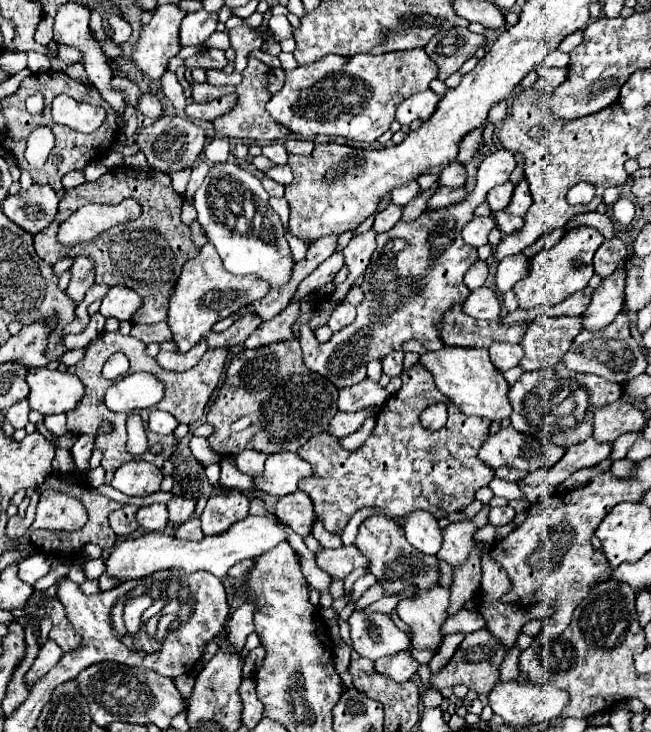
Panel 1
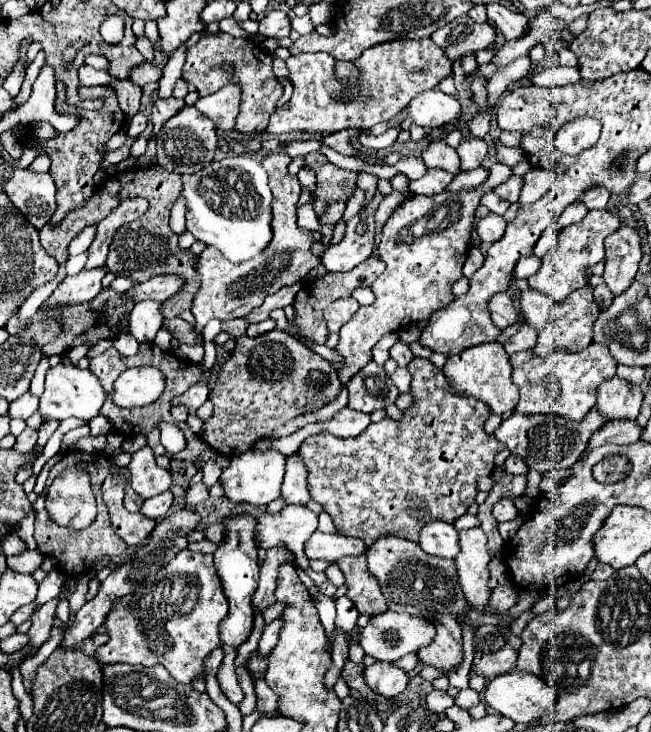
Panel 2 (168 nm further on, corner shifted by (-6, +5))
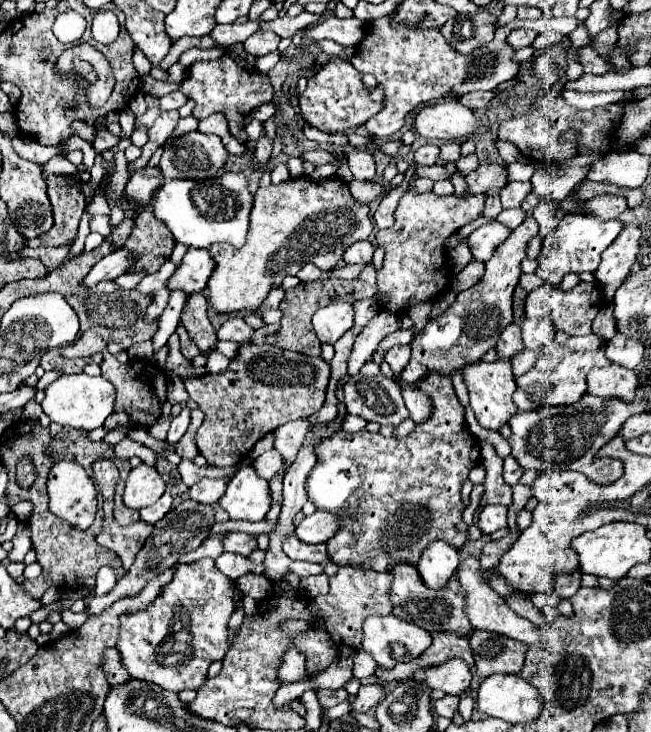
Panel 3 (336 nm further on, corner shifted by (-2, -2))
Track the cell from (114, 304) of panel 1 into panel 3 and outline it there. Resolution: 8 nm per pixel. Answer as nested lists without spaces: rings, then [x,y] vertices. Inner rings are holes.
[[[188,249],[178,265],[176,273],[168,279],[168,291],[184,291],[184,293],[200,293],[206,287],[206,281],[214,269],[214,261],[208,249]]]

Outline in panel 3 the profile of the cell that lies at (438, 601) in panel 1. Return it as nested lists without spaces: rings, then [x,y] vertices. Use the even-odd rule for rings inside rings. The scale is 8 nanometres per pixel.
[[[450,659],[438,667],[422,667],[422,671],[416,671],[414,679],[448,695],[458,695],[470,685],[472,673],[462,659]]]

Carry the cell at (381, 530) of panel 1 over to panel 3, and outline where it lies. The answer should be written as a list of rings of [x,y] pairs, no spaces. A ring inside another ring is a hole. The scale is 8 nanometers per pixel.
[[[396,563],[394,569],[390,571],[392,575],[392,585],[390,585],[390,601],[394,605],[392,613],[408,623],[414,623],[430,633],[434,631],[450,631],[456,635],[466,635],[470,637],[474,633],[474,627],[470,627],[470,621],[464,615],[464,593],[458,585],[458,579],[450,579],[442,591],[434,591],[422,583],[422,577],[418,575],[418,569],[412,565],[412,573],[402,573],[400,569],[404,563]]]

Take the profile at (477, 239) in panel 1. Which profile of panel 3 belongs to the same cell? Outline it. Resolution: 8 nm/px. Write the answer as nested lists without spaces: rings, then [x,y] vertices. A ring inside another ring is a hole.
[[[490,221],[490,223],[478,227],[468,237],[468,247],[478,261],[488,261],[494,255],[494,251],[498,249],[498,245],[504,243],[504,239],[508,239],[508,235],[510,235],[508,227],[504,227],[498,221]]]

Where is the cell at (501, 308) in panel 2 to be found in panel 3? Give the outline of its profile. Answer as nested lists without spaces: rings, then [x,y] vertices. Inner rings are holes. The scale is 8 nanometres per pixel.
[[[510,323],[510,325],[502,331],[502,335],[500,335],[498,343],[496,343],[496,351],[498,351],[500,359],[510,359],[510,357],[516,355],[518,351],[522,351],[520,327],[518,327],[516,323]]]

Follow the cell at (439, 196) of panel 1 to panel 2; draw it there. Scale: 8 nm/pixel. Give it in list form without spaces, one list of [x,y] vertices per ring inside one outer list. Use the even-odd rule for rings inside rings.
[[[474,168],[474,170],[468,170],[468,172],[460,172],[454,176],[454,180],[448,184],[448,190],[450,192],[460,192],[460,190],[474,190],[478,188],[486,178],[490,176],[490,170],[488,168]]]

